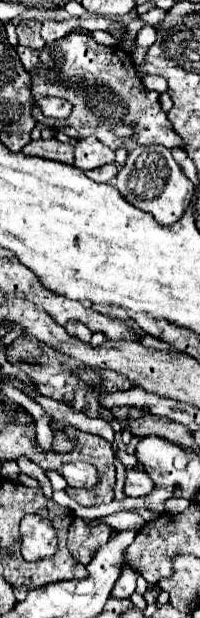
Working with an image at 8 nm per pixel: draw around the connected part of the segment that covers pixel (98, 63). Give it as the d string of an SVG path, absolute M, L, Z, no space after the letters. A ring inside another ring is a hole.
M72 32L62 40L56 40L54 46L46 44L40 50L26 48L22 44L16 46L16 52L32 76L32 96L40 98L62 98L72 104L72 114L64 120L54 120L42 114L40 108L34 108L36 122L50 126L54 130L62 130L70 138L82 140L88 136L96 136L102 144L116 150L124 146L132 152L140 144L162 144L166 148L182 146L174 128L170 128L170 120L160 108L158 92L148 92L132 68L130 56L122 48L102 46L90 34ZM118 124L134 126L134 134L130 138L118 138L112 128Z

